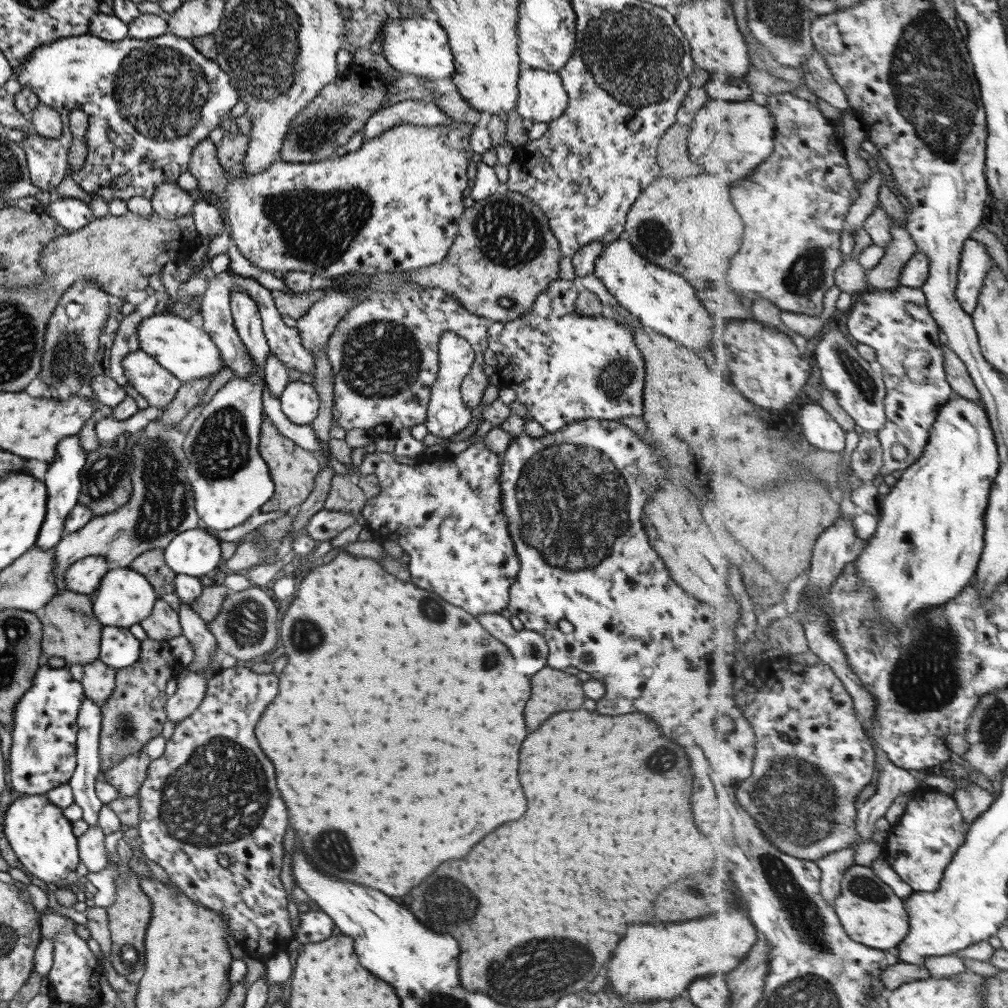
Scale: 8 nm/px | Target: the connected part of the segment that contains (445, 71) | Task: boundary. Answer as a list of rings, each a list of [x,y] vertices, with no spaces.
[[[408,16],[387,18],[381,26],[384,58],[402,75],[416,74],[427,79],[448,78],[454,74],[454,55],[449,35],[432,17]]]

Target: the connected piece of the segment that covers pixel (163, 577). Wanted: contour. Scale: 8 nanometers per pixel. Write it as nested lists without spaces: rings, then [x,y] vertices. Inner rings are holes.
[[[155,548],[137,556],[129,568],[143,574],[159,598],[163,594],[175,592],[174,579],[177,574],[166,564],[163,548]]]

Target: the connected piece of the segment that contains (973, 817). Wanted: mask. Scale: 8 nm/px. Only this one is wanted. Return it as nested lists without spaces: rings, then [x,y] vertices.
[[[976,784],[962,785],[953,795],[959,801],[964,820],[967,821],[967,825],[970,827],[974,826],[985,812],[990,810],[997,799],[994,798],[994,794],[990,790]]]

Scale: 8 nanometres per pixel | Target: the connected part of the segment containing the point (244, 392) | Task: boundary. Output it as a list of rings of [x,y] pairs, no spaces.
[[[233,286],[231,288],[230,306],[236,330],[255,364],[255,371],[247,377],[234,374],[214,394],[212,400],[202,406],[200,416],[193,422],[183,442],[184,454],[186,455],[186,460],[189,462],[185,468],[186,478],[190,478],[190,484],[194,488],[196,512],[200,521],[213,532],[240,526],[250,516],[262,512],[262,506],[268,504],[272,496],[275,496],[275,485],[271,478],[269,466],[259,451],[261,424],[263,421],[262,418],[264,418],[262,415],[264,414],[264,366],[266,366],[266,358],[272,352],[266,342],[258,306],[256,306],[256,302],[248,296],[248,293],[243,288],[239,288],[239,286]]]

